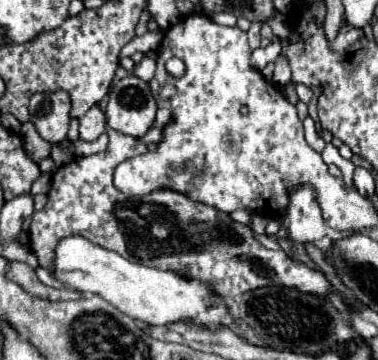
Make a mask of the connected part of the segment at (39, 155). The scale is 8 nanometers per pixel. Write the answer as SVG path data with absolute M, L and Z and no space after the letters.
M31 122L21 124L21 138L23 138L23 148L25 148L25 152L29 154L31 160L41 162L50 156L53 144L43 140L37 134L37 130L35 130L35 126Z

